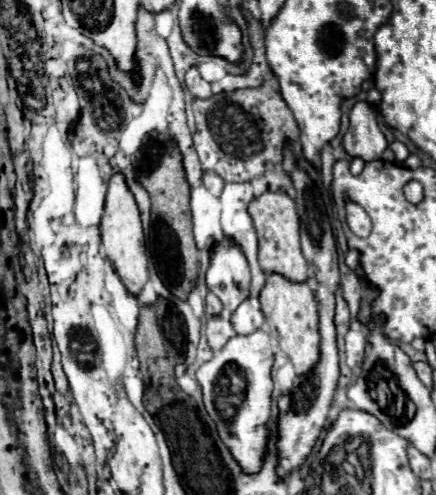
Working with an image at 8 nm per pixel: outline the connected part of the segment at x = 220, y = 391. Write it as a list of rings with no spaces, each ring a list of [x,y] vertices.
[[[258,329],[256,333],[246,337],[232,337],[224,345],[224,349],[220,349],[196,371],[196,379],[204,389],[206,411],[216,421],[220,439],[230,447],[234,459],[246,473],[260,471],[262,457],[266,455],[266,421],[270,417],[272,363],[274,353],[270,347],[270,335],[264,329]]]

